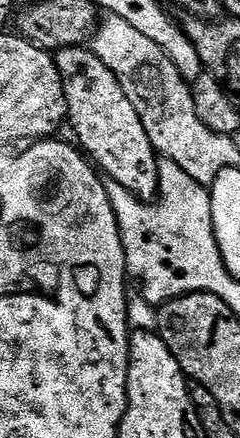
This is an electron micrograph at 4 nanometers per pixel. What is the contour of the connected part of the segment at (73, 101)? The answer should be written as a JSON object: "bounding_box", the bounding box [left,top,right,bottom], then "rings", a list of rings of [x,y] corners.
{"bounding_box":[54,45,160,199],"rings":[[[86,45],[65,47],[54,55],[54,63],[64,85],[68,123],[74,126],[77,146],[93,160],[103,176],[124,185],[138,199],[157,199],[160,156],[152,141],[148,141],[140,113],[128,101],[128,93],[120,89],[120,81],[116,81],[112,69]]]}

